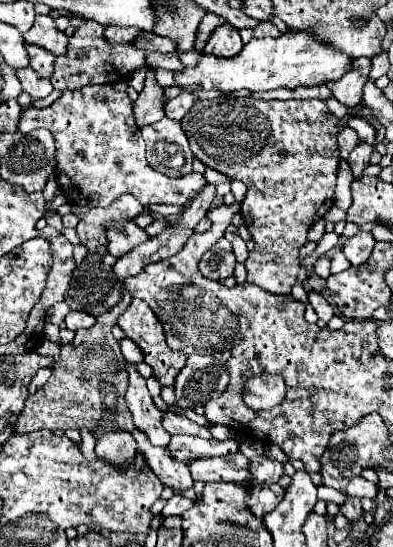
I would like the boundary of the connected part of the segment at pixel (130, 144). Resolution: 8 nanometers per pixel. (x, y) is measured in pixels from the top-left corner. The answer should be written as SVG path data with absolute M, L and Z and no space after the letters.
M88 85L76 91L64 91L58 101L46 109L26 109L20 117L20 131L48 129L56 141L58 183L68 199L76 205L76 215L82 217L90 207L108 207L120 195L134 195L144 207L166 203L186 205L198 193L206 179L202 173L186 177L166 177L154 171L144 155L144 141L132 115L132 101L126 91L116 91L112 85Z

